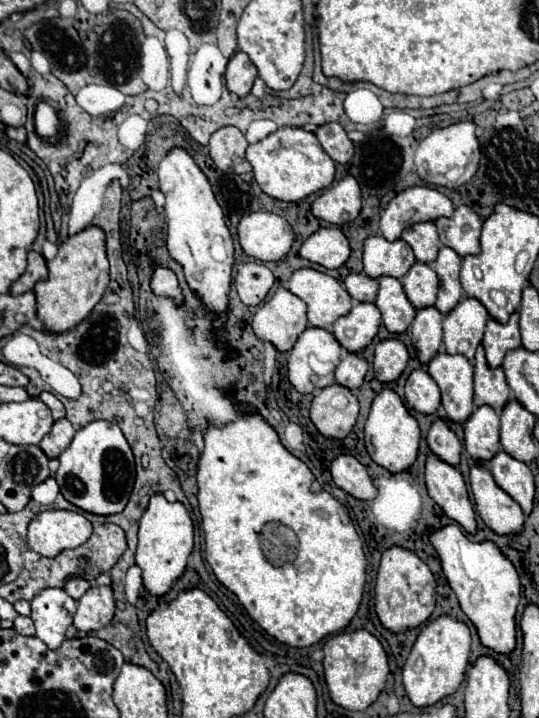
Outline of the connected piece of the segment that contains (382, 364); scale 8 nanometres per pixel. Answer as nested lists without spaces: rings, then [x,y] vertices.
[[[391,337],[377,343],[373,369],[379,381],[395,381],[407,367],[407,361],[409,361],[409,353],[403,341]]]

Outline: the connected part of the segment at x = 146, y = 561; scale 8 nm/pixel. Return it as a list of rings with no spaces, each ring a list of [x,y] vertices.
[[[155,493],[149,499],[149,507],[139,521],[139,545],[135,563],[143,569],[143,585],[151,595],[163,595],[171,589],[175,579],[187,567],[187,557],[193,551],[193,521],[179,501],[167,501],[163,493]]]

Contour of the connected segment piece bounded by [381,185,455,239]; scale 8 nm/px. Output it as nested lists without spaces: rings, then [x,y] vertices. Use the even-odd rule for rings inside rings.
[[[415,185],[397,193],[381,215],[381,233],[385,239],[399,239],[401,231],[419,221],[435,221],[441,215],[453,215],[455,205],[447,195],[427,185]]]

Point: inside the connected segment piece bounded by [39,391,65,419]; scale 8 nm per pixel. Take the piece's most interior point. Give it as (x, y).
(49, 399)

